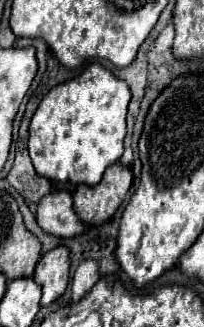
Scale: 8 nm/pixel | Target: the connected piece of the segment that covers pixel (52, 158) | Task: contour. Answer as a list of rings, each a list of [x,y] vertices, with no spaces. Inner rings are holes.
[[[90,63],[80,77],[52,87],[30,121],[28,151],[34,169],[50,181],[98,185],[108,165],[124,153],[130,89],[100,63]]]

